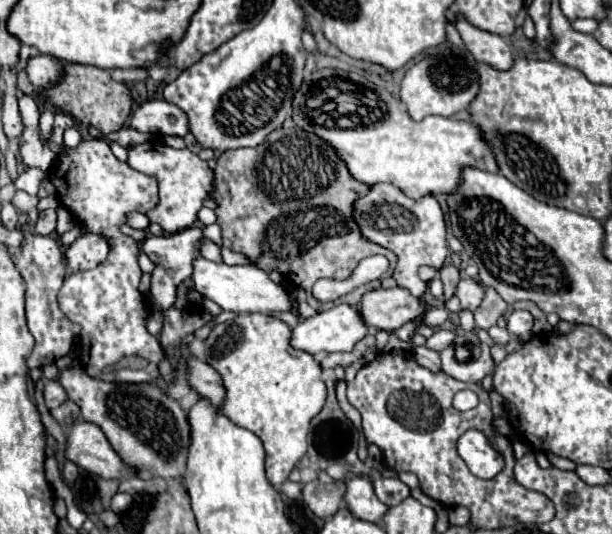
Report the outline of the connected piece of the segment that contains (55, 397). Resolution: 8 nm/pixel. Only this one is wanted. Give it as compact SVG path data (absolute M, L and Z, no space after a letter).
M45 381L43 397L45 397L47 409L55 409L55 407L59 407L59 405L67 399L67 393L65 393L65 389L61 387L59 381Z

